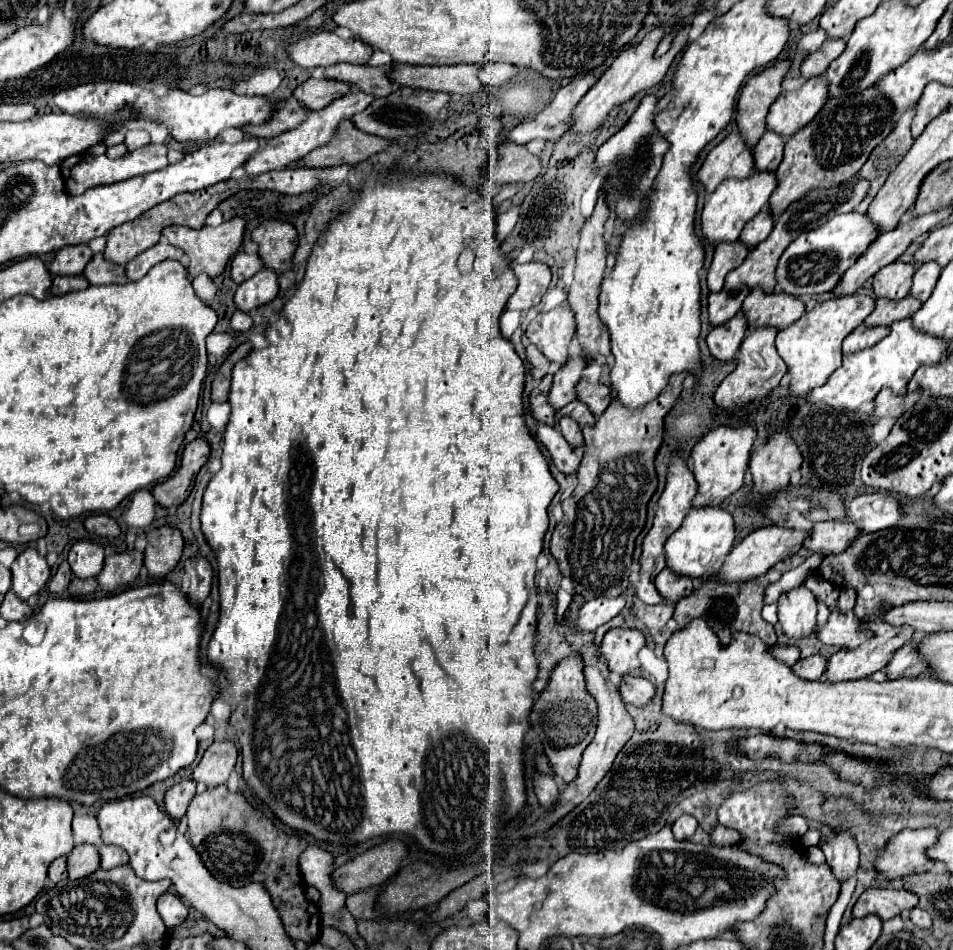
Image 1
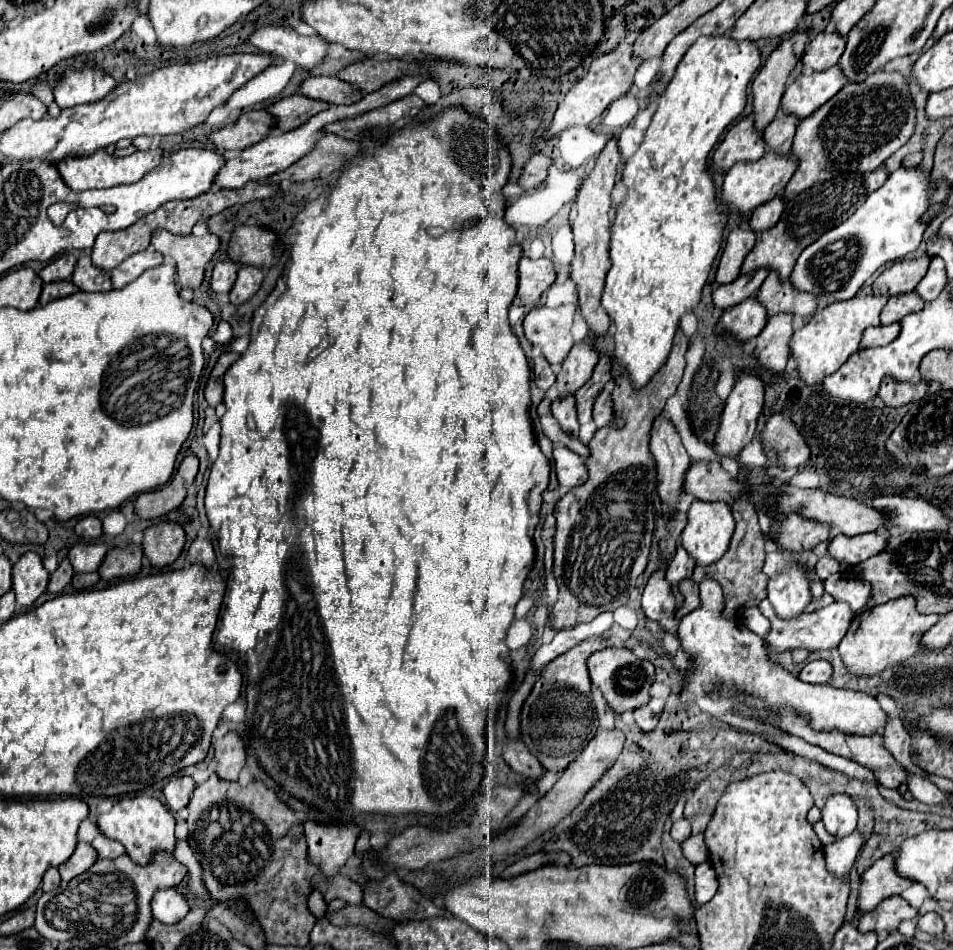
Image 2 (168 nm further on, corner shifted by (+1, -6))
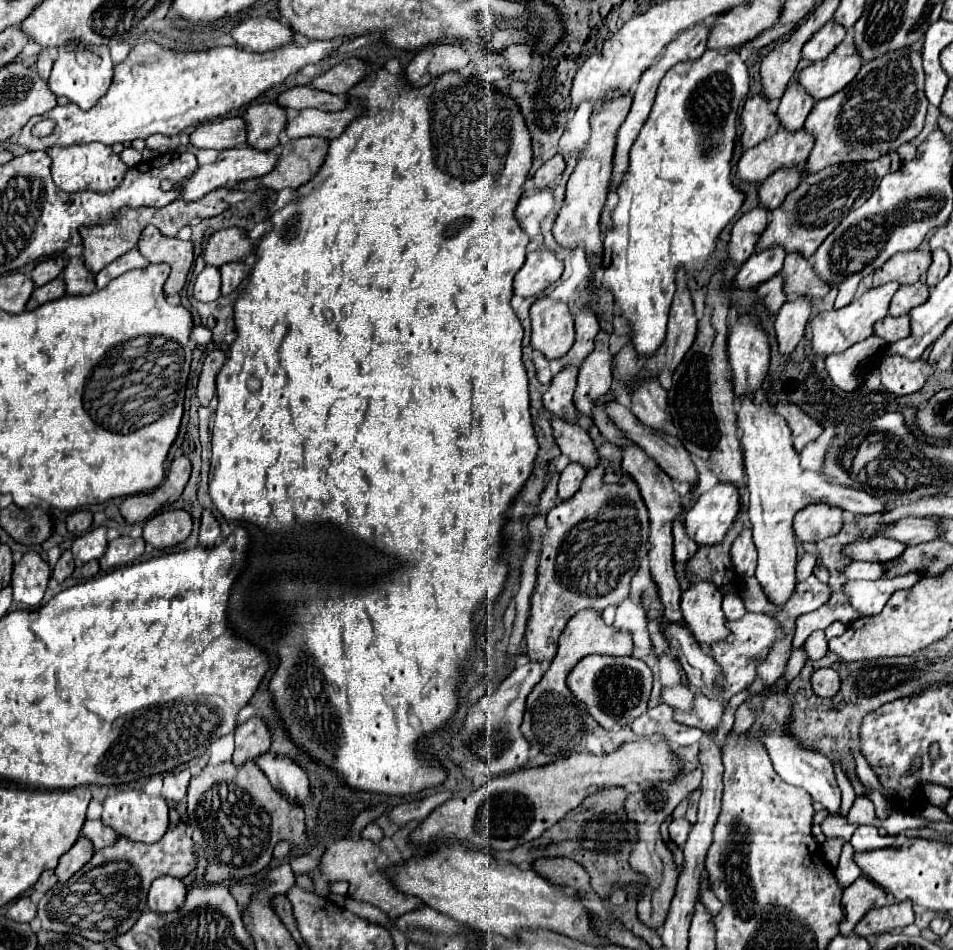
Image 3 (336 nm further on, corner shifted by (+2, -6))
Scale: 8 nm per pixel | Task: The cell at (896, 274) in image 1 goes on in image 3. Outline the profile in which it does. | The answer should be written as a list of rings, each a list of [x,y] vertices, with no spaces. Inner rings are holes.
[[[914,250],[910,254],[896,254],[894,258],[890,258],[890,262],[886,262],[886,266],[874,272],[874,286],[886,284],[890,280],[896,280],[900,284],[914,284],[924,278],[926,270],[930,268],[930,262],[930,252],[922,250]]]

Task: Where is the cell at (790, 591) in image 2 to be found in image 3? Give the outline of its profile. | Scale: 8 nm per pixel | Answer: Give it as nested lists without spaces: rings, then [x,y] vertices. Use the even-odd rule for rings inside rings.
[[[748,394],[738,398],[738,430],[740,430],[740,446],[744,452],[744,472],[746,472],[746,486],[750,492],[750,506],[748,506],[748,518],[752,524],[752,532],[754,532],[754,544],[758,550],[758,568],[756,568],[756,578],[762,586],[762,590],[766,592],[766,596],[776,604],[784,604],[792,592],[794,592],[794,584],[796,584],[796,540],[794,540],[794,530],[792,530],[792,518],[794,514],[804,508],[806,504],[816,504],[816,502],[828,502],[832,506],[840,506],[846,512],[852,512],[854,516],[862,516],[862,514],[874,514],[874,512],[886,512],[884,502],[876,500],[874,496],[866,494],[866,492],[858,492],[846,486],[836,486],[828,480],[824,480],[820,474],[812,472],[812,470],[804,470],[800,466],[800,456],[792,446],[792,434],[788,428],[788,422],[776,414],[772,410],[772,406],[768,404],[768,398],[762,396],[760,404],[758,404],[758,396],[756,394]]]

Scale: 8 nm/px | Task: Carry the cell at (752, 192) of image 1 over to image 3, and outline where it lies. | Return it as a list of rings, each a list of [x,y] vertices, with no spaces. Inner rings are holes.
[[[778,128],[778,132],[766,142],[760,142],[754,148],[748,148],[738,162],[738,178],[748,182],[762,182],[778,168],[802,166],[814,146],[814,136],[804,128],[790,132]]]

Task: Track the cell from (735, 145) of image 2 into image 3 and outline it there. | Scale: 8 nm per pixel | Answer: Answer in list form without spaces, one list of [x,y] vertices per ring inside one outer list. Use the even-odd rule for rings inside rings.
[[[756,94],[746,100],[742,110],[742,146],[752,148],[758,142],[770,138],[778,128],[780,122],[770,108],[770,100],[764,94]]]

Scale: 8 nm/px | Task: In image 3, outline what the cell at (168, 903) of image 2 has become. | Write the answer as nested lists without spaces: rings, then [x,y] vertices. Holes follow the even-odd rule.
[[[158,876],[148,892],[148,908],[154,912],[172,912],[182,906],[186,898],[186,886],[180,878]]]

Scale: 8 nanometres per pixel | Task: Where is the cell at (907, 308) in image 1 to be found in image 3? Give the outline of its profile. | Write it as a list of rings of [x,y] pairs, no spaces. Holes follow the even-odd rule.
[[[922,280],[900,286],[890,302],[890,316],[908,314],[914,306],[920,306],[922,302],[926,302],[928,294],[930,294],[930,288]]]

